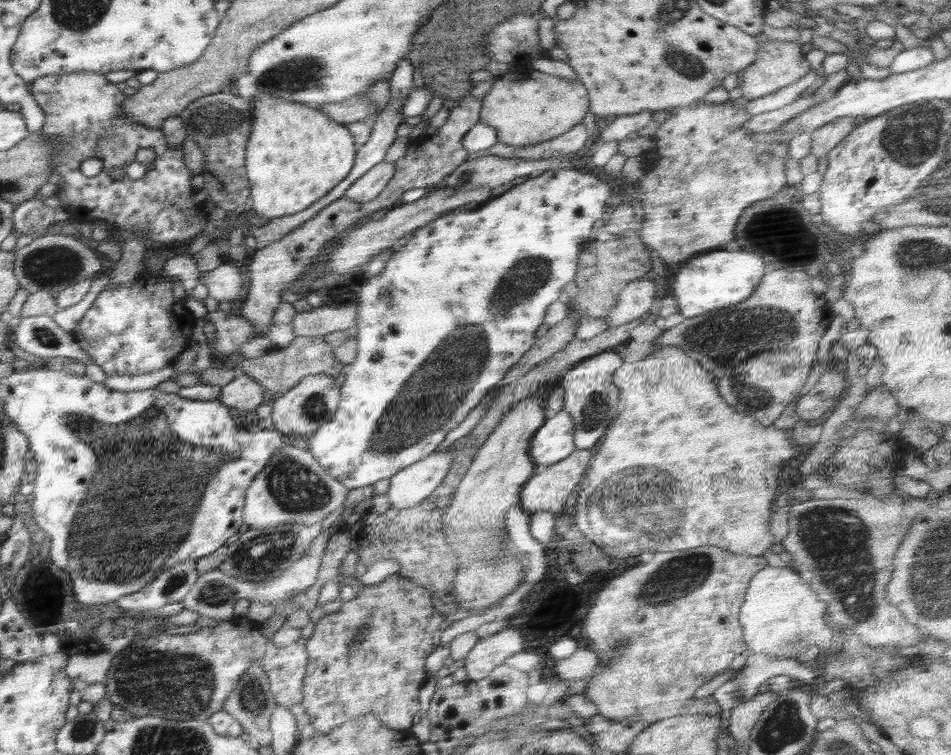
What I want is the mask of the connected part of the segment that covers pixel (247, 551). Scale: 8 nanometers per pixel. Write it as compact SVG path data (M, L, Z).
M321 522L310 525L284 523L268 528L249 526L246 532L237 534L227 543L227 556L220 564L219 570L238 580L248 582L271 580L293 566L293 563L306 553L311 541L321 532Z

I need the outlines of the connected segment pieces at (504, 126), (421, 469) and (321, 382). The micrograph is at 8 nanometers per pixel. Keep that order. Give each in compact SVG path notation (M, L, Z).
M528 66L520 70L512 68L504 75L497 77L482 102L479 122L496 128L499 143L509 146L533 146L561 136L574 126L581 124L589 110L589 97L580 81L544 74L544 72L538 72Z
M450 447L434 451L390 477L390 487L385 493L390 498L390 508L404 510L426 500L450 470L454 459L449 455Z
M318 373L300 379L292 389L288 389L273 403L271 417L274 429L293 438L311 438L320 428L320 424L328 422L334 416L340 404L341 387L335 384L336 378L328 373Z

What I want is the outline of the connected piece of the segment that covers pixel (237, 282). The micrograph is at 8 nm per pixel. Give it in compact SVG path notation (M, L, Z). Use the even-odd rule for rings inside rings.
M227 261L214 270L201 273L198 284L204 283L208 287L208 295L227 304L232 300L238 300L246 292L242 270L243 267L239 264Z

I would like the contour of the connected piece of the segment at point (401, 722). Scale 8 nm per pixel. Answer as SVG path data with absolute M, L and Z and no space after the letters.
M391 577L376 585L358 590L358 595L345 603L335 614L318 620L313 634L305 640L308 653L306 676L303 679L302 706L310 716L316 732L330 732L356 716L380 714L394 708L394 730L410 729L420 713L419 691L430 673L425 667L427 656L440 647L439 629L444 612L435 610L432 594L404 577Z

